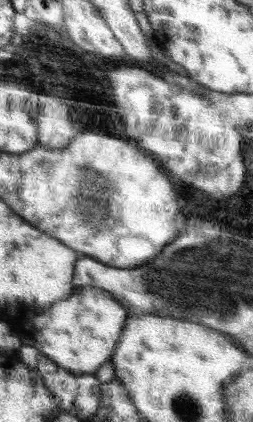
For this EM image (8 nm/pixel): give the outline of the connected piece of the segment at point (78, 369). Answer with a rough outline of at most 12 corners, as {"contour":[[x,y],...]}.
{"contour":[[75,289],[17,328],[72,373],[113,356],[131,314],[111,293]]}

